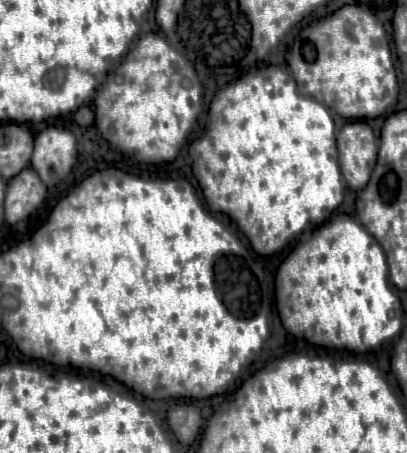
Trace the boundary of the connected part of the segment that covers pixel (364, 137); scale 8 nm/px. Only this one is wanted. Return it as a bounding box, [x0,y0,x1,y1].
[338,121,378,191]

